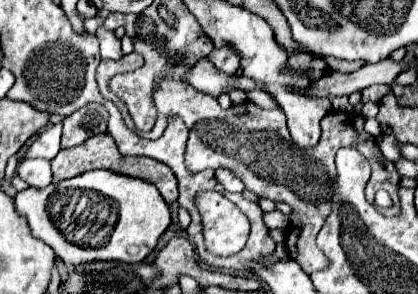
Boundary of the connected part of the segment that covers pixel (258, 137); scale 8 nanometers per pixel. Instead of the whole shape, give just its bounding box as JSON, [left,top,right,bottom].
[96,53,400,275]

